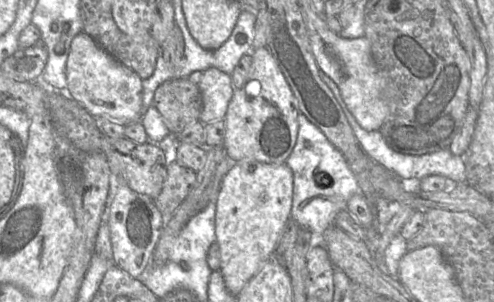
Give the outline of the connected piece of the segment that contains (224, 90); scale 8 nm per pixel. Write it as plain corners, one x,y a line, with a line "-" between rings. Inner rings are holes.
209,68
203,71
198,87
202,98
200,121
207,124
224,119
234,93
231,75

